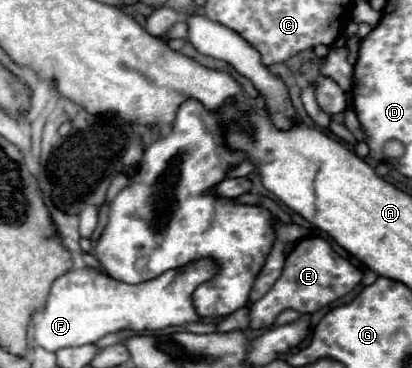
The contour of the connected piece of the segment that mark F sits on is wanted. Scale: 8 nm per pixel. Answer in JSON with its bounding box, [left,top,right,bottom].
[34,257,218,351]

